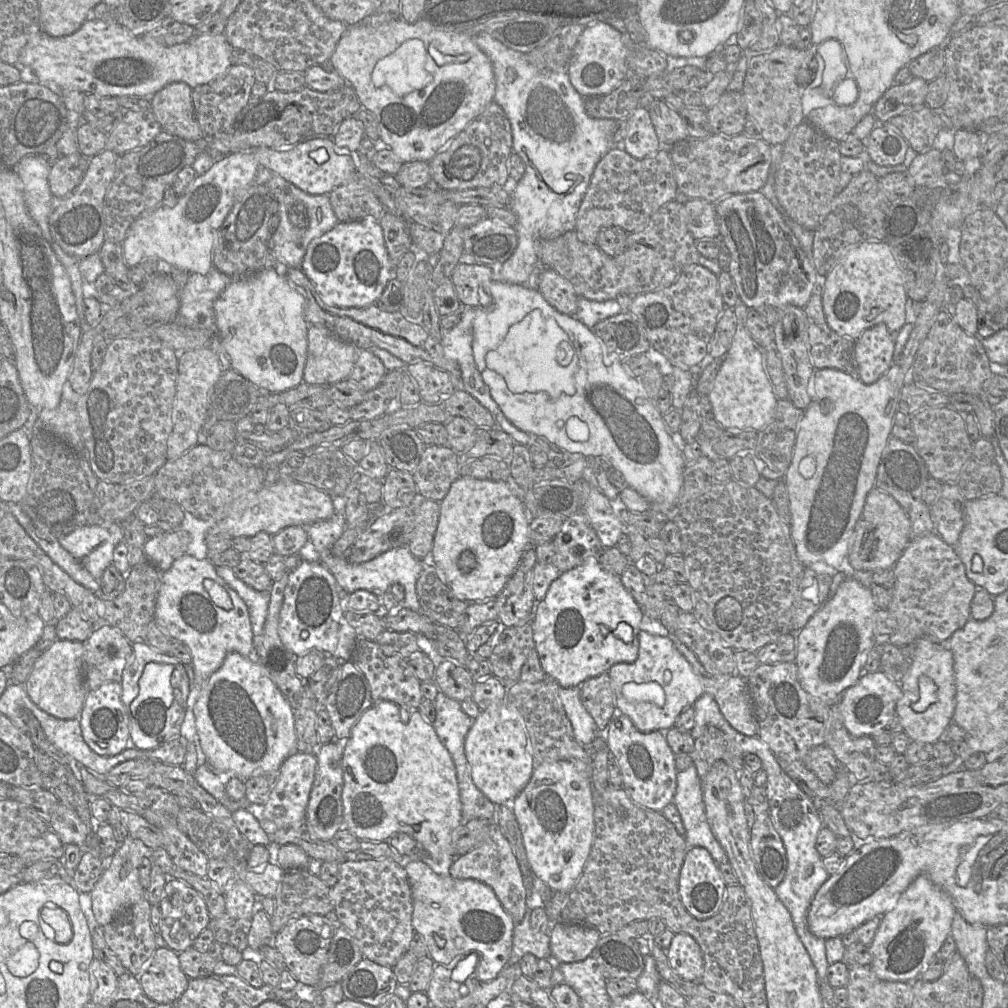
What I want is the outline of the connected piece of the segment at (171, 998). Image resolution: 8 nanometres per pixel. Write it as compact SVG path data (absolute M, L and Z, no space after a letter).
M168 947L156 948L138 979L145 994L159 1004L173 1004L188 987L189 980L180 967L179 953Z

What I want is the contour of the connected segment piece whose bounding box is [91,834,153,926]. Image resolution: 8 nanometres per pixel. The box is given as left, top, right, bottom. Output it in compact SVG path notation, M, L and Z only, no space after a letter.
M128 834L128 837L110 858L106 869L91 891L93 913L101 926L111 923L119 913L146 897L146 890L140 884L138 868L142 857L149 857L152 850Z

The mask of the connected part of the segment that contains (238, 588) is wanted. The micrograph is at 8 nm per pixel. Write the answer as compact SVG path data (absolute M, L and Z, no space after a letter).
M216 567L218 576L223 579L244 601L249 612L253 634L253 646L259 646L270 603L270 591L256 591L238 579L229 567Z

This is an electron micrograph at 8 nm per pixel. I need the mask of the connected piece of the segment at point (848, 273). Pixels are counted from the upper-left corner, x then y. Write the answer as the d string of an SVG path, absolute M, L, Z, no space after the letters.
M870 238L848 250L828 274L823 309L829 327L842 336L857 340L868 328L885 323L889 331L900 331L906 322L905 276L890 246Z

